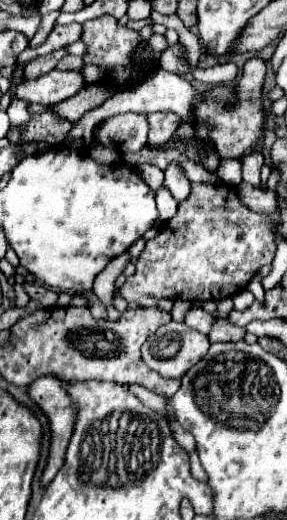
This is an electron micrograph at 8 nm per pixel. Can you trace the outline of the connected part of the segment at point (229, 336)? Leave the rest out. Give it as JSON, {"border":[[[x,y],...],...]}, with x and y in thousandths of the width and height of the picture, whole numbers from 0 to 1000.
{"border":[[[760,612],[725,642],[732,658],[829,658],[850,654],[850,646],[857,646],[857,631],[815,627],[787,612]]]}

